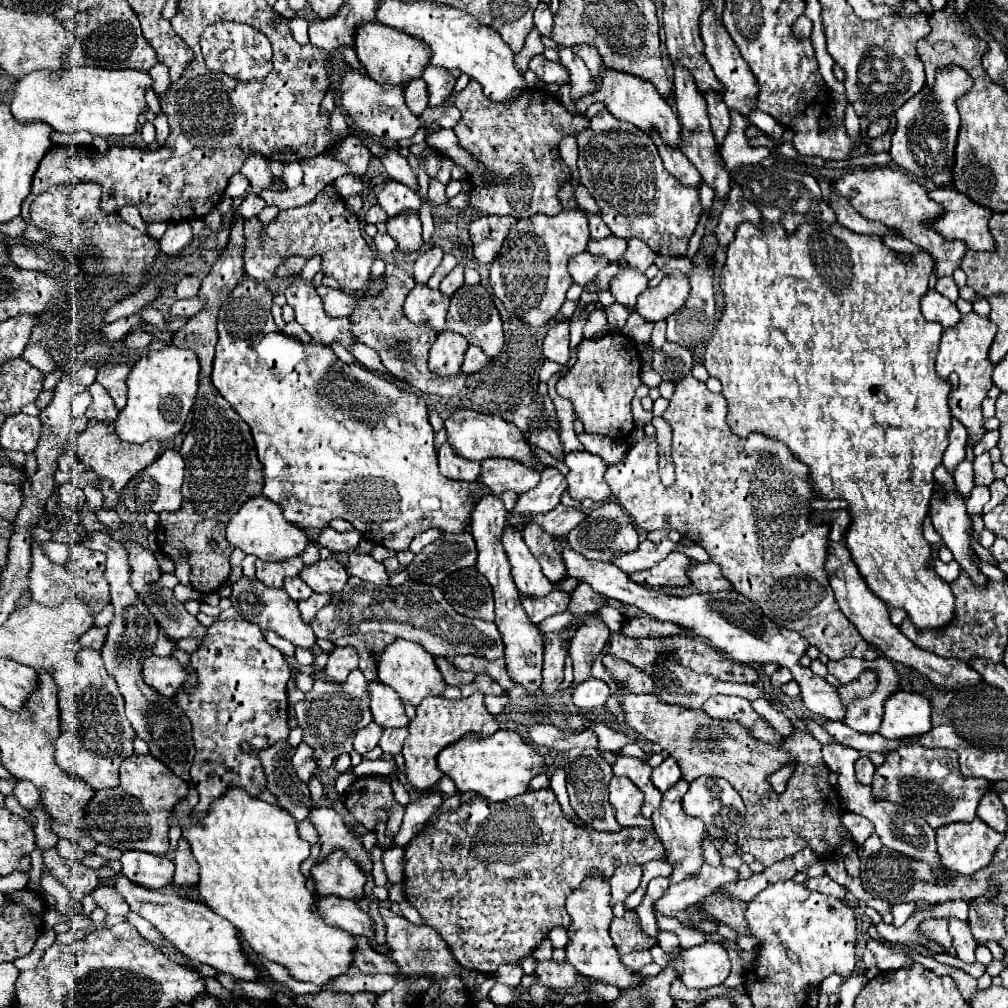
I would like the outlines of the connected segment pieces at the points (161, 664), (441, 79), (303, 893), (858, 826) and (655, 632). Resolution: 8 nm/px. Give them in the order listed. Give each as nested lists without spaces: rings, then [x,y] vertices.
[[[150,656],[146,662],[142,662],[142,678],[146,678],[146,684],[158,690],[158,694],[170,698],[186,682],[186,672],[182,664],[170,656]]]
[[[428,66],[422,74],[426,86],[428,86],[428,106],[440,106],[446,102],[446,98],[452,94],[454,90],[454,76],[446,70],[438,70],[436,66]]]
[[[230,788],[212,802],[202,822],[190,824],[190,816],[184,816],[182,834],[200,864],[200,894],[206,906],[230,920],[256,954],[284,966],[298,982],[312,982],[320,988],[328,988],[334,978],[348,972],[356,940],[350,932],[326,924],[316,912],[316,896],[306,888],[306,878],[300,872],[300,864],[310,856],[310,844],[298,836],[296,820],[286,810],[252,798],[242,788]]]
[[[846,812],[842,815],[842,824],[858,846],[862,846],[864,840],[874,832],[874,826],[872,826],[870,820],[866,820],[862,816],[856,816],[852,812]]]
[[[648,616],[630,618],[624,622],[620,634],[628,638],[666,638],[666,636],[680,636],[686,634],[686,628],[674,622],[658,622]]]

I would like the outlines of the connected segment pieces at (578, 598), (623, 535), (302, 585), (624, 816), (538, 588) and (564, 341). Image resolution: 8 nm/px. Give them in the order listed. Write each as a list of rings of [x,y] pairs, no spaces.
[[[580,582],[578,584],[578,590],[574,590],[572,594],[572,600],[570,600],[570,606],[568,610],[576,616],[576,618],[582,618],[586,614],[594,614],[598,608],[602,608],[606,604],[606,598],[600,596],[598,592],[592,590],[590,584],[586,582]]]
[[[602,504],[600,508],[592,510],[586,516],[586,520],[568,534],[566,540],[574,552],[582,554],[588,560],[600,560],[600,562],[614,562],[614,558],[618,554],[634,552],[634,550],[638,550],[638,544],[640,544],[638,532],[620,504]]]
[[[296,576],[296,578],[286,578],[284,590],[288,592],[288,596],[290,596],[294,602],[312,596],[312,588],[310,588],[306,582],[302,582],[298,576]]]
[[[614,776],[610,780],[608,790],[610,790],[610,804],[616,808],[616,820],[620,826],[650,826],[653,828],[652,821],[642,818],[640,814],[644,794],[628,778]]]
[[[506,526],[504,536],[502,536],[504,550],[510,558],[512,564],[512,576],[514,582],[524,596],[546,596],[554,590],[554,584],[542,574],[538,560],[532,556],[528,546],[522,540],[522,534],[516,532],[514,528]]]
[[[558,322],[556,326],[552,326],[544,338],[542,344],[542,354],[544,358],[558,362],[560,366],[564,366],[570,358],[570,326],[568,322]]]

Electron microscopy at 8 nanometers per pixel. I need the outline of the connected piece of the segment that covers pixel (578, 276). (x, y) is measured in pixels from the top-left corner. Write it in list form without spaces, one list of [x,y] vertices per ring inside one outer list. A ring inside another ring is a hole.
[[[582,252],[582,254],[572,256],[570,258],[570,264],[568,264],[570,274],[572,274],[572,278],[574,278],[574,282],[578,286],[588,284],[604,266],[608,266],[608,262],[606,262],[606,258],[602,258],[602,254],[592,256],[588,252]]]

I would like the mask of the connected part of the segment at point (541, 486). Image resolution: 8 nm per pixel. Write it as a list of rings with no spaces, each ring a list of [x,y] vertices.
[[[546,466],[540,476],[538,486],[534,490],[518,496],[518,502],[512,510],[512,514],[536,516],[536,514],[546,514],[546,512],[554,510],[560,502],[562,492],[566,490],[566,486],[568,486],[566,478],[554,466]]]

